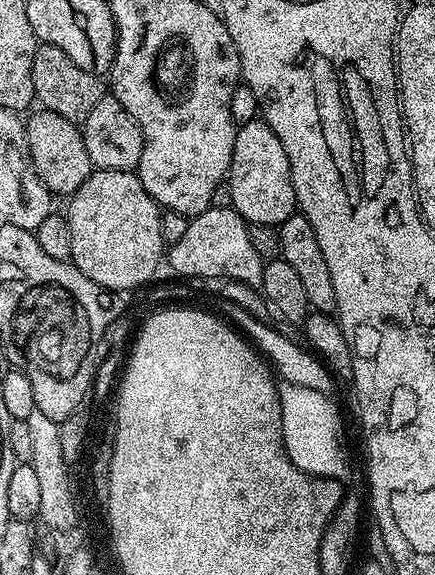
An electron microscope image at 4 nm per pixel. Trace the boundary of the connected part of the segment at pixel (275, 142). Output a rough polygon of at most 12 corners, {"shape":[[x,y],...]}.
{"shape":[[262,119],[236,128],[225,183],[248,225],[296,212],[289,155]]}

